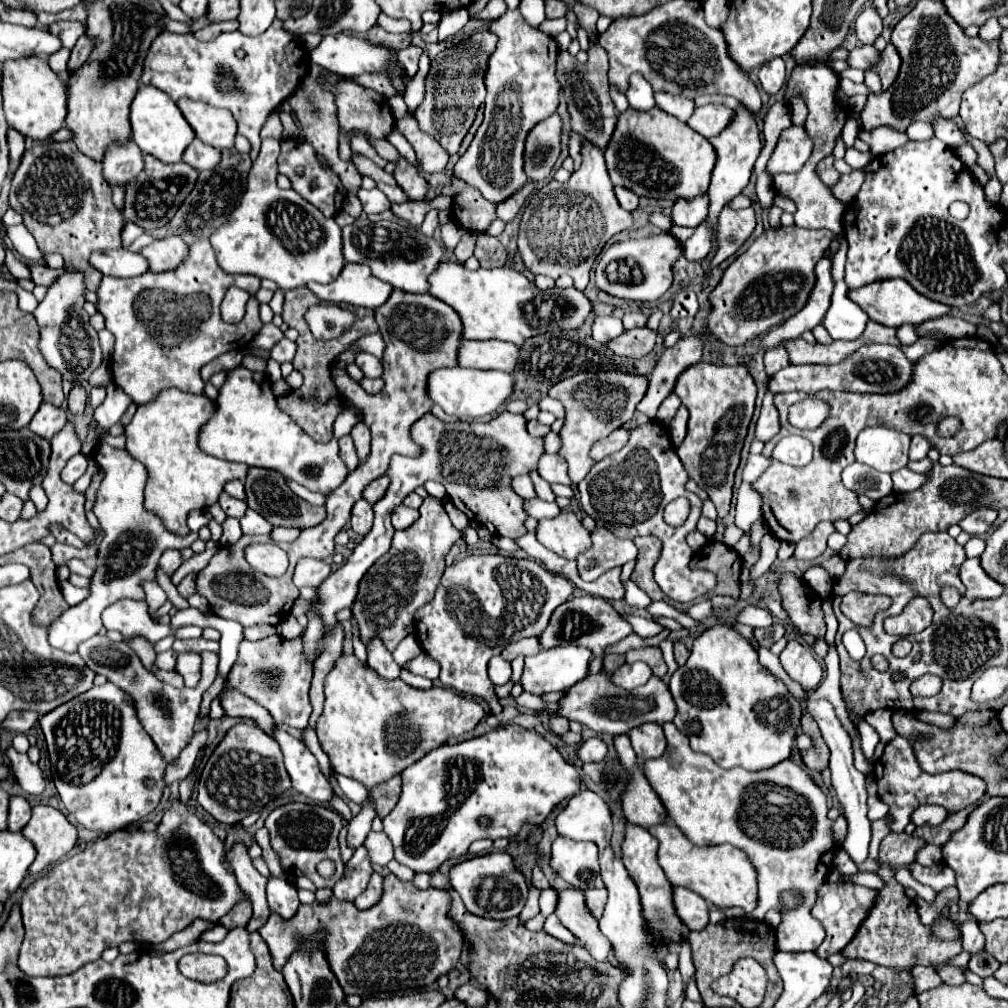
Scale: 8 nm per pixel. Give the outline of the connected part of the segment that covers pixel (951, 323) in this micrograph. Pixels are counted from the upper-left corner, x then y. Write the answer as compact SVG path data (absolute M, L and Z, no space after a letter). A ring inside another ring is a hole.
M939 317L939 319L931 319L919 325L917 333L923 335L925 331L939 331L941 335L949 337L949 339L961 339L961 337L975 337L975 325L959 319L959 317Z

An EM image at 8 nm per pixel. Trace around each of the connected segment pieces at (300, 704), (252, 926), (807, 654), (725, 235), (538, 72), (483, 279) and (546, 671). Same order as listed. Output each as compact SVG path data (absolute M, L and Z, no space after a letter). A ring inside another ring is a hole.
M271 635L259 641L241 641L239 657L229 671L227 689L235 689L253 701L259 701L277 725L289 725L303 729L311 717L311 701L309 701L309 687L313 679L315 665L309 663L307 651L303 647L303 635L289 639L285 643L283 637Z
M235 845L229 853L229 861L235 869L235 877L239 887L243 889L243 893L249 897L251 905L253 905L253 917L247 925L249 931L257 931L259 927L263 927L267 923L267 917L271 915L267 899L265 899L265 885L267 885L267 877L259 875L247 855L247 849L243 845Z
M789 641L787 647L781 651L779 659L787 675L797 681L805 691L813 691L821 683L821 665L813 657L813 653L799 641Z
M729 205L721 209L719 225L717 225L717 251L713 259L709 261L709 267L717 267L721 261L725 261L729 255L737 253L737 249L749 239L749 235L755 229L755 211L753 207L735 211Z
M517 9L507 11L493 21L489 29L499 37L499 45L491 55L485 75L485 119L465 155L455 163L453 175L477 187L487 201L497 203L505 201L523 185L523 181L527 181L523 169L525 139L529 131L539 121L551 117L559 105L559 83L555 81L559 47L553 37L527 25Z
M441 261L427 281L429 281L427 293L439 297L443 303L451 305L457 311L463 323L463 339L479 339L479 341L499 339L523 345L523 341L527 337L533 337L535 333L545 333L555 327L575 329L585 321L585 317L591 311L591 305L583 293L575 289L539 291L535 283L529 283L521 273L509 267L469 271L461 263ZM541 299L543 311L539 311Z
M577 645L543 649L525 659L519 683L523 691L539 697L551 691L561 691L585 677L591 659L591 651Z

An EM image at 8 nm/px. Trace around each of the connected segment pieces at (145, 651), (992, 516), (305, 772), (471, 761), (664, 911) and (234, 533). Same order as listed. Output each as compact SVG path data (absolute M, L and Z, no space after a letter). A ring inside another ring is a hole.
M131 637L131 639L125 639L125 643L139 655L141 663L147 665L147 669L153 667L153 663L155 663L155 651L153 651L151 643L145 637Z
M981 507L971 511L961 523L959 527L969 533L969 535L987 535L993 527L993 521L997 519L997 511L991 507Z
M279 727L275 729L275 739L281 745L281 751L285 755L285 767L291 777L293 789L319 805L331 803L331 799L335 797L335 791L329 779L321 773L313 753L299 739L291 737L287 731Z
M519 725L497 727L487 735L461 741L457 745L441 745L427 753L423 759L409 765L403 773L403 793L397 807L383 819L385 833L395 847L395 859L407 865L415 873L431 873L443 861L461 857L467 853L475 839L513 837L523 823L541 825L543 819L567 797L579 791L579 771L569 765L561 753L539 733L527 731ZM481 817L487 817L491 825L481 825Z
M627 823L625 841L621 845L621 859L631 879L639 887L641 901L643 901L643 913L647 913L647 921L651 921L651 925L655 925L655 929L659 929L663 937L671 937L671 941L677 943L685 929L679 925L679 917L675 917L675 909L671 905L671 883L667 881L663 869L657 865L657 845L659 843L647 829Z
M227 517L225 521L223 521L223 537L221 537L221 545L231 545L231 543L235 543L239 537L241 537L243 533L241 533L241 527L239 527L239 519L235 519L235 517Z

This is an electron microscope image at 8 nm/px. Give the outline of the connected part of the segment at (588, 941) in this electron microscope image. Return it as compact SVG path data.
M557 889L557 909L559 921L579 939L579 943L599 961L607 961L611 953L611 943L597 927L597 921L587 913L583 891L579 889Z

